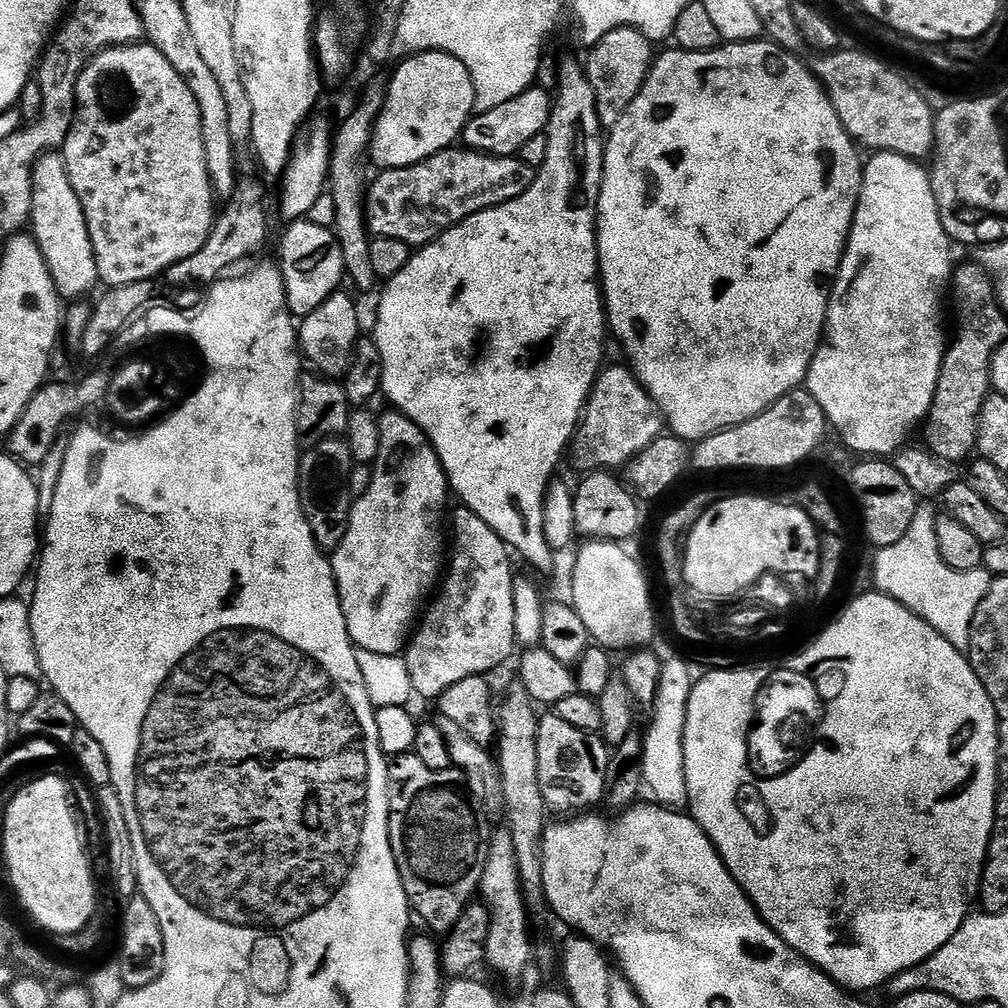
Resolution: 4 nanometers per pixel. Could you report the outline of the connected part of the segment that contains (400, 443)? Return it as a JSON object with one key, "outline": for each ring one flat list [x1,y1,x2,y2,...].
{"outline":[[388,410,378,421,378,454,370,465,370,486,366,494,355,497,346,534,330,559,348,637,353,645,374,654,394,656,405,647,421,615,422,605,433,595,441,579,442,565,446,560,446,540,440,537,440,519,443,516,445,519,444,503,448,496,450,500,450,489,438,454,418,425,395,410]]}

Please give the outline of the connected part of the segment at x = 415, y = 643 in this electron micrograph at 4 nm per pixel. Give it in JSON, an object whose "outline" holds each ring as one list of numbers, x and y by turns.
{"outline":[[456,506,453,512,451,509,450,520,451,516,452,540,450,536,450,563,447,565,446,575,439,585,438,595,419,617,418,627,411,633,406,651,403,653,406,666,410,670,413,693,417,697,425,696,432,701,439,698,450,686,454,686,454,682,462,682,462,678,484,676,494,671,511,654,512,648,517,647,512,590,514,573,512,573,512,564,508,561,508,556,510,557,508,545,470,509]]}

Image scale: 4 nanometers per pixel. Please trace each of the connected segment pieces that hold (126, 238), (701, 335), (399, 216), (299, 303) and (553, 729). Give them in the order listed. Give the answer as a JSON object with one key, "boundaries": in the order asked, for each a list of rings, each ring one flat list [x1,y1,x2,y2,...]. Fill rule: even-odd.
{"boundaries":[[[147,42,120,44,117,48,105,48,98,53,82,70,76,83,76,108,72,118,72,129,62,145,62,155,66,162,66,174,70,178,70,186,74,186,74,194,78,194,78,202,82,202,82,210,86,214,86,226,90,230,90,242,94,246,94,258,100,275,99,283,108,288,127,286,128,284,146,284,163,277,165,270,198,254,212,232,216,216,216,208,212,206,214,193,210,176,206,170,206,150,202,142,202,114,198,110,198,102,194,102,194,94,190,94,190,86,166,62,166,58]],[[757,38,743,42,728,42,718,48,712,48,709,52,681,52,671,50,655,57,654,63,648,70,648,77,644,80,640,92,628,103,628,108,620,115,620,120,606,136,604,146,604,174,600,177,598,195,594,200,594,211,596,214,596,253,600,259,599,285,604,298,604,310,606,313,606,324,616,335,618,343,624,347,628,355,627,363,630,365,635,377,648,391,649,398,656,403,656,409,661,414,667,431,685,442,699,442,721,432,727,428,738,426,750,418,765,412,778,398,782,398,788,392,801,387,807,381,808,371,812,365,812,359,820,341,824,335,824,323,828,317,828,298,832,287,833,277,840,268,840,259,844,256,844,248,848,244,848,235,852,229,856,203,859,200,859,190,862,186,863,172,862,157,860,158,857,145,848,136,848,131,842,126,830,98,824,92,820,81,812,75,811,67,803,64,799,55,787,52,767,38]],[[443,148,438,154,405,168,385,168,376,181,367,185,364,194,364,222,372,236,398,238,410,246,423,246,437,240,446,230,487,208,502,206,518,198,532,184,534,169,515,156,489,156,470,148]],[[301,218,291,221,280,240,278,267,283,276,288,309,296,318,308,316,341,287,345,279,344,259,335,233]],[[554,714,541,715,536,722,536,741,538,742,538,786,542,786,542,798,545,809,549,813,557,812,560,818,568,818,573,814,584,814,601,803,604,798,604,783,610,757,609,745,605,744,603,735,595,732,583,732,562,722]]]}

